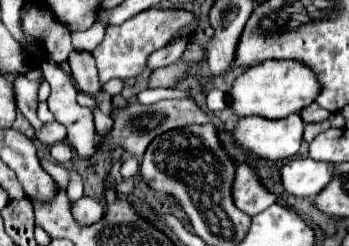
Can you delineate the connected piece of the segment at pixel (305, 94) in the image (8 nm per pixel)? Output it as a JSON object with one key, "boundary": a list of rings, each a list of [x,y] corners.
{"boundary":[[[287,59],[265,61],[249,67],[233,81],[233,89],[229,91],[229,105],[237,117],[255,115],[265,119],[283,119],[291,113],[297,113],[297,109],[307,107],[311,101],[315,101],[319,89],[321,89],[319,81],[309,67]]]}

